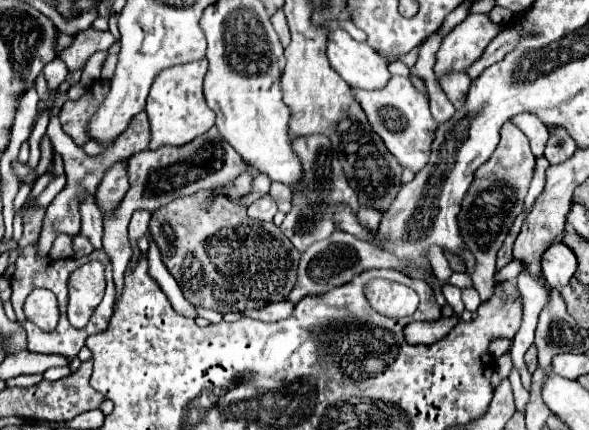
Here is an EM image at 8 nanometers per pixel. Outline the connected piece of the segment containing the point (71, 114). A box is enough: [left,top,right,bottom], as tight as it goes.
[59,80,109,146]

